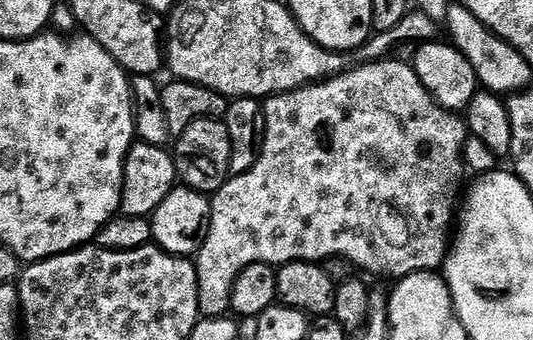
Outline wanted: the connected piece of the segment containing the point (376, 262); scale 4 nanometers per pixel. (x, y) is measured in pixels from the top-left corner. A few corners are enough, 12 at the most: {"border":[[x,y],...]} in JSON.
{"border":[[414,65],[263,102],[194,259],[446,262],[467,123]]}

